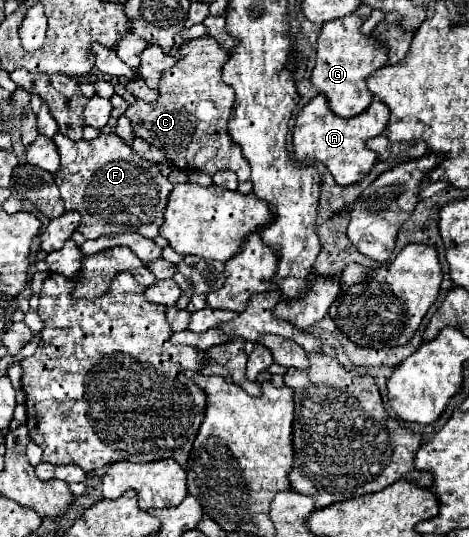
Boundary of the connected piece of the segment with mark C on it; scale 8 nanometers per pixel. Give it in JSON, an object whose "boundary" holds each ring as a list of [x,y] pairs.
{"boundary":[[[204,36],[186,42],[180,54],[182,56],[178,58],[178,64],[162,74],[158,86],[160,92],[158,100],[154,104],[136,100],[136,104],[132,104],[124,116],[130,118],[130,122],[134,124],[136,136],[148,140],[156,148],[162,148],[174,166],[202,170],[204,174],[210,176],[214,176],[220,170],[234,170],[238,174],[238,180],[246,182],[250,178],[250,166],[242,156],[240,146],[228,134],[228,116],[232,112],[232,98],[230,98],[230,86],[222,82],[222,66],[230,58],[230,52],[222,50],[222,46],[212,36]]]}

